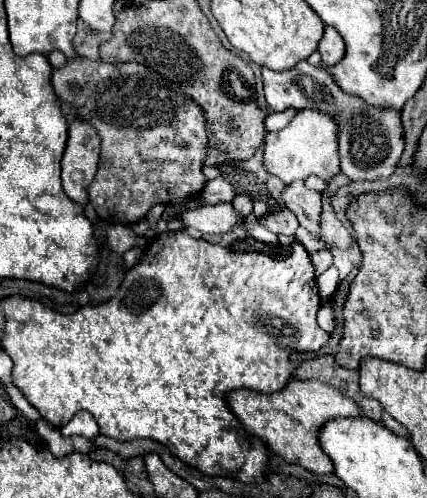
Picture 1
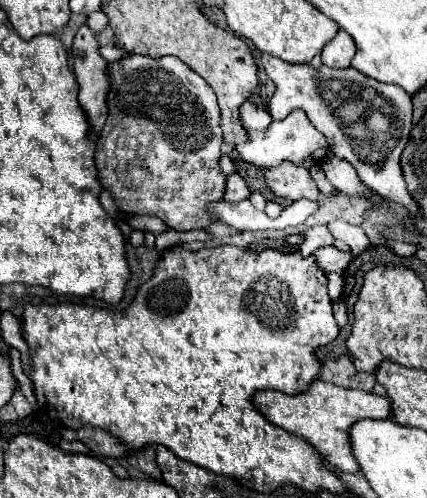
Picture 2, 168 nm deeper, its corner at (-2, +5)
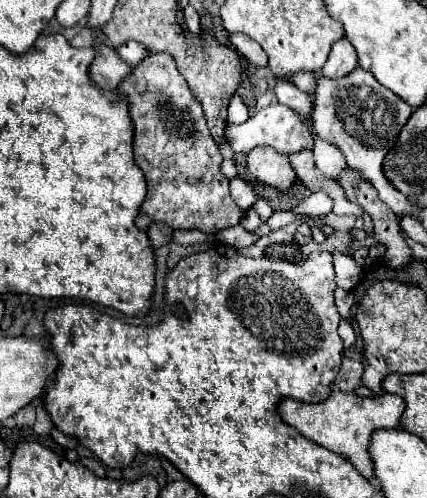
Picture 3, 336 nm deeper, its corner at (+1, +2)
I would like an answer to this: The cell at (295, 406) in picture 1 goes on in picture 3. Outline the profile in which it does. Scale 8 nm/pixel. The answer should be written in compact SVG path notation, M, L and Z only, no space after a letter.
M333 389L331 395L321 401L321 403L303 403L297 399L281 399L277 405L277 411L281 419L295 427L303 437L309 441L341 455L347 459L365 479L373 481L373 463L367 453L369 437L371 431L375 429L395 429L399 427L399 417L403 413L403 399L399 395L383 393L383 395L373 395L373 397L359 397L355 393L343 393Z

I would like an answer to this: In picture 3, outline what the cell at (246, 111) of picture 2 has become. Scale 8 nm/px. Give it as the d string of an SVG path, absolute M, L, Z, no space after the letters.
M233 95L231 103L229 103L229 117L227 117L227 121L231 125L239 125L239 123L247 121L247 117L249 117L247 105L243 103L243 99L239 95Z

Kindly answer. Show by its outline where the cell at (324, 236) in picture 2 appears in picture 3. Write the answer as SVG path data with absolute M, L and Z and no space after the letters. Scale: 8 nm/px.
M333 251L333 267L335 267L335 279L341 289L353 289L363 273L363 267L353 259L353 255L343 255L341 251Z

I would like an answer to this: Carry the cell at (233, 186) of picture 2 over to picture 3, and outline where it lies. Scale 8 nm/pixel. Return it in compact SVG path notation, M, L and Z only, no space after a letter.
M233 177L233 179L229 181L229 187L231 187L231 197L233 197L233 201L235 201L239 207L249 209L249 207L257 201L257 195L253 193L253 189L251 189L243 179Z

